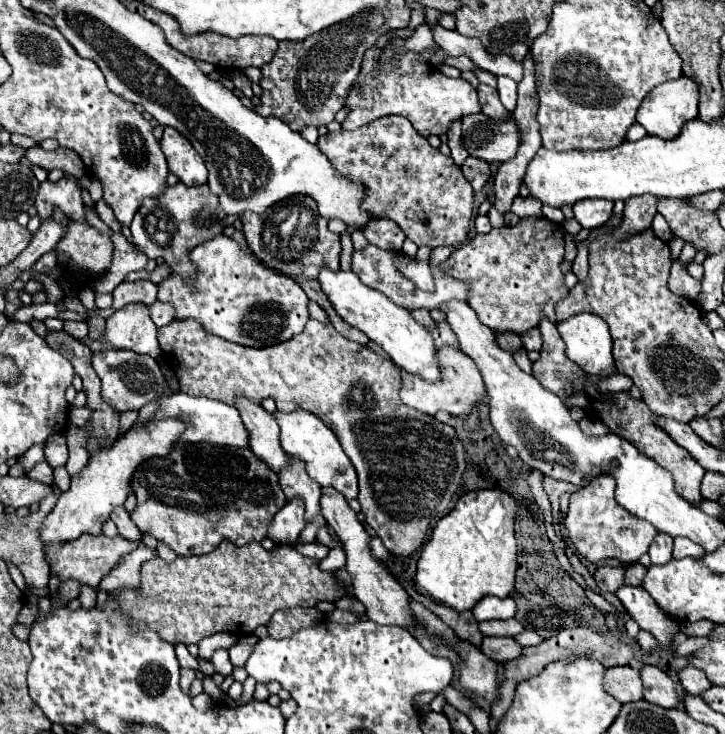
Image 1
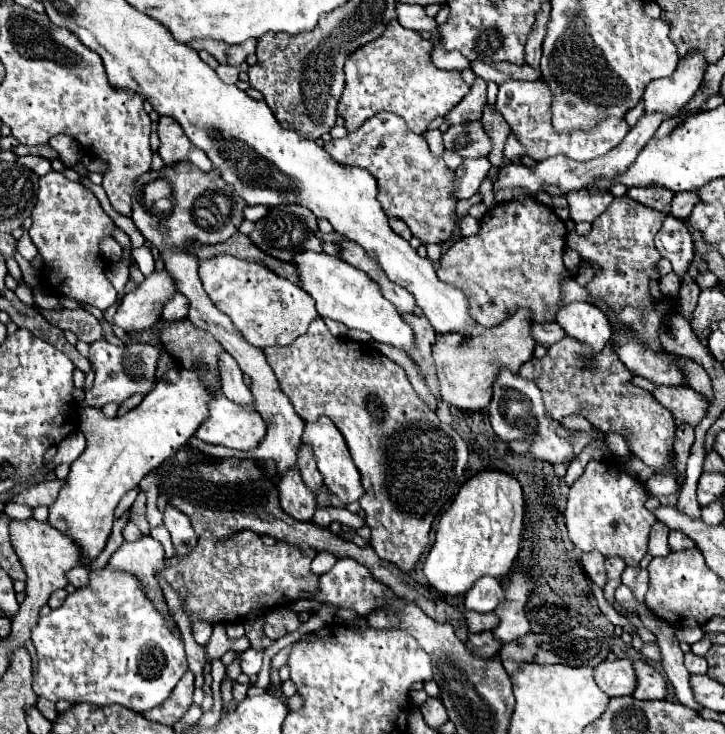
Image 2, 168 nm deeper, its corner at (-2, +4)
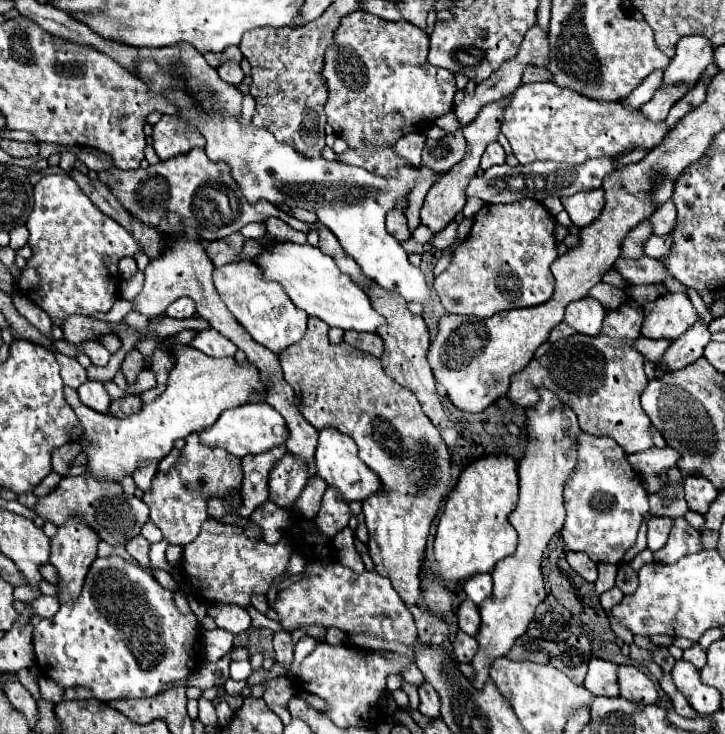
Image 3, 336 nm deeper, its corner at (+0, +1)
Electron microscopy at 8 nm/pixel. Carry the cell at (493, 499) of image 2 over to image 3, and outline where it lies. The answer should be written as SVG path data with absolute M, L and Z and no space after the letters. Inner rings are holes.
M486 455L472 461L450 491L444 513L438 521L434 557L438 575L448 583L458 583L476 573L490 573L494 565L516 551L518 535L508 523L508 515L518 503L518 475L512 455Z

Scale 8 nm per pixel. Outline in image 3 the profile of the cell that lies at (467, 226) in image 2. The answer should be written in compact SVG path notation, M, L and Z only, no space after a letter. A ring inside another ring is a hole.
M452 221L444 231L436 233L436 235L430 239L430 245L432 245L432 247L438 247L438 249L450 247L450 245L456 241L456 227L458 227L458 225Z

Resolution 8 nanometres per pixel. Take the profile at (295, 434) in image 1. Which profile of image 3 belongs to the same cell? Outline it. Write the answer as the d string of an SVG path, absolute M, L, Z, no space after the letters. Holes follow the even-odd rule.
M338 429L320 431L320 439L318 439L318 447L316 447L316 463L318 463L318 475L328 485L336 487L346 501L364 501L370 495L380 493L380 479L376 477L376 473L372 473L372 469L368 469L364 465L364 461L360 461L358 449L356 449L356 443L352 441L352 437L340 433Z

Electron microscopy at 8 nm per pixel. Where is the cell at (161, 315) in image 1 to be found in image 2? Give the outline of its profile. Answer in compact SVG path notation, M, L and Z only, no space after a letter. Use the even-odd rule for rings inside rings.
M176 292L166 304L164 304L164 310L162 310L162 318L166 322L174 322L174 320L182 320L188 316L188 298L180 292Z

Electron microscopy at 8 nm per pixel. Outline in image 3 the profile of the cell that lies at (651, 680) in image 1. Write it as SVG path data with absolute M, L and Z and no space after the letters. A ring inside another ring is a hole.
M632 665L618 667L618 687L620 695L628 701L640 703L640 705L652 705L658 699L656 685L638 669Z

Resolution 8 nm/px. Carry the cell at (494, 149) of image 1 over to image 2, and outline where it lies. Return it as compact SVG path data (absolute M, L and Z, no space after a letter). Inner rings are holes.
M466 122L450 126L444 134L444 146L462 158L480 158L490 154L490 136L482 130L482 122Z

